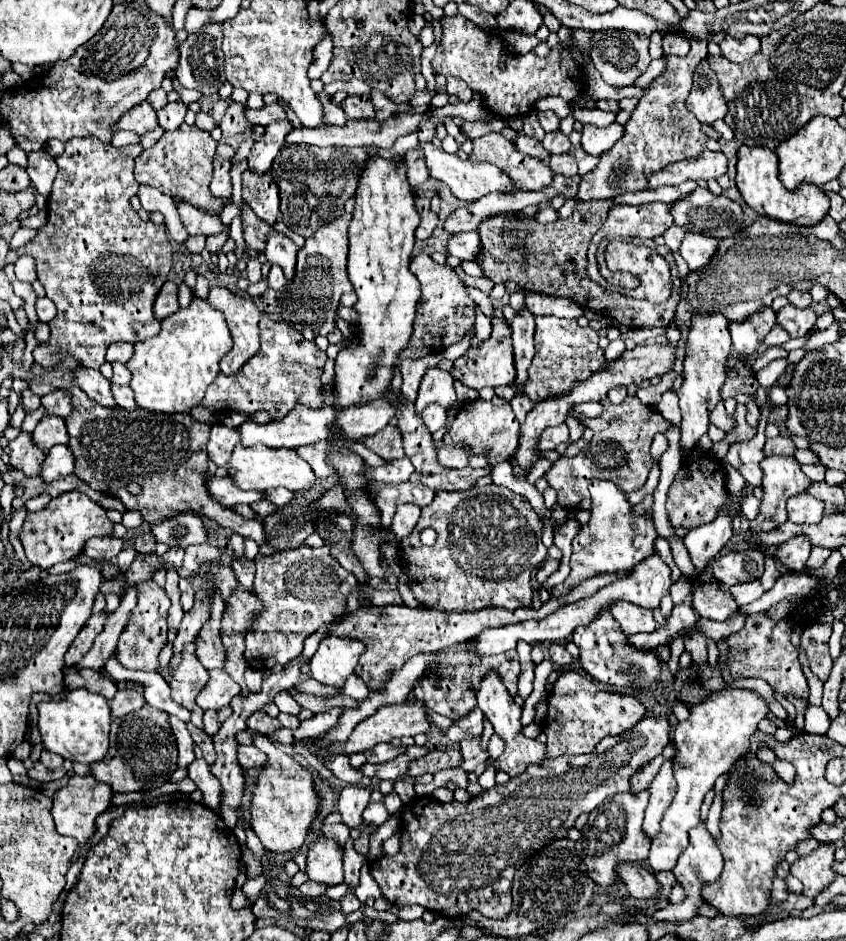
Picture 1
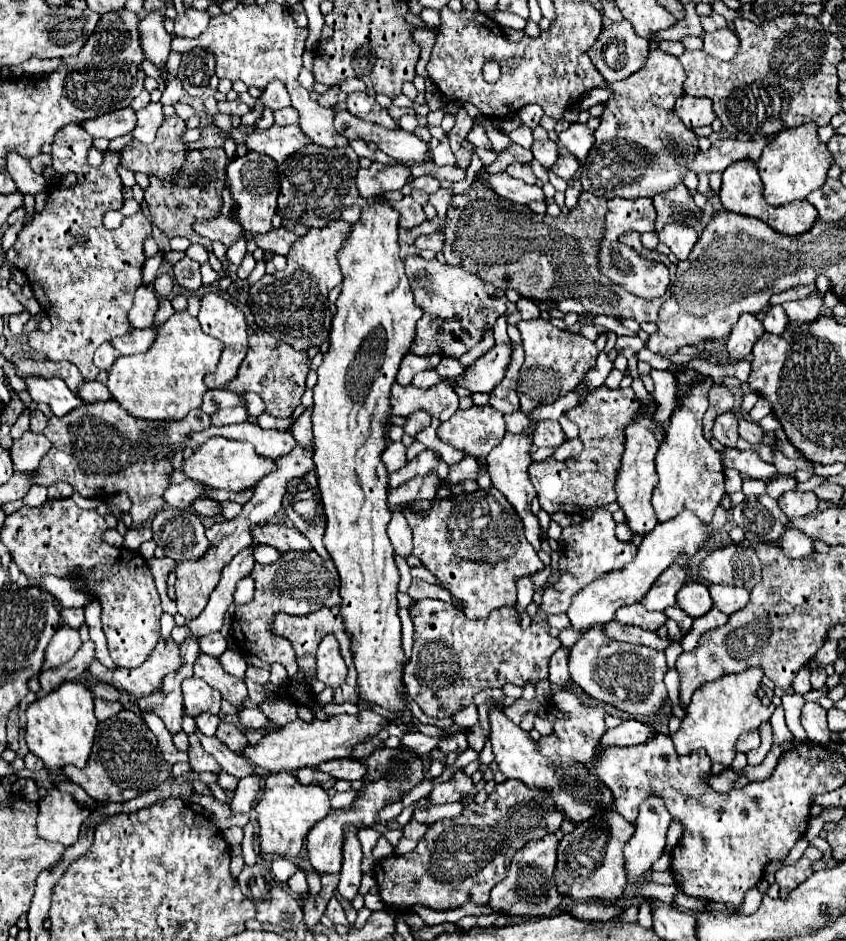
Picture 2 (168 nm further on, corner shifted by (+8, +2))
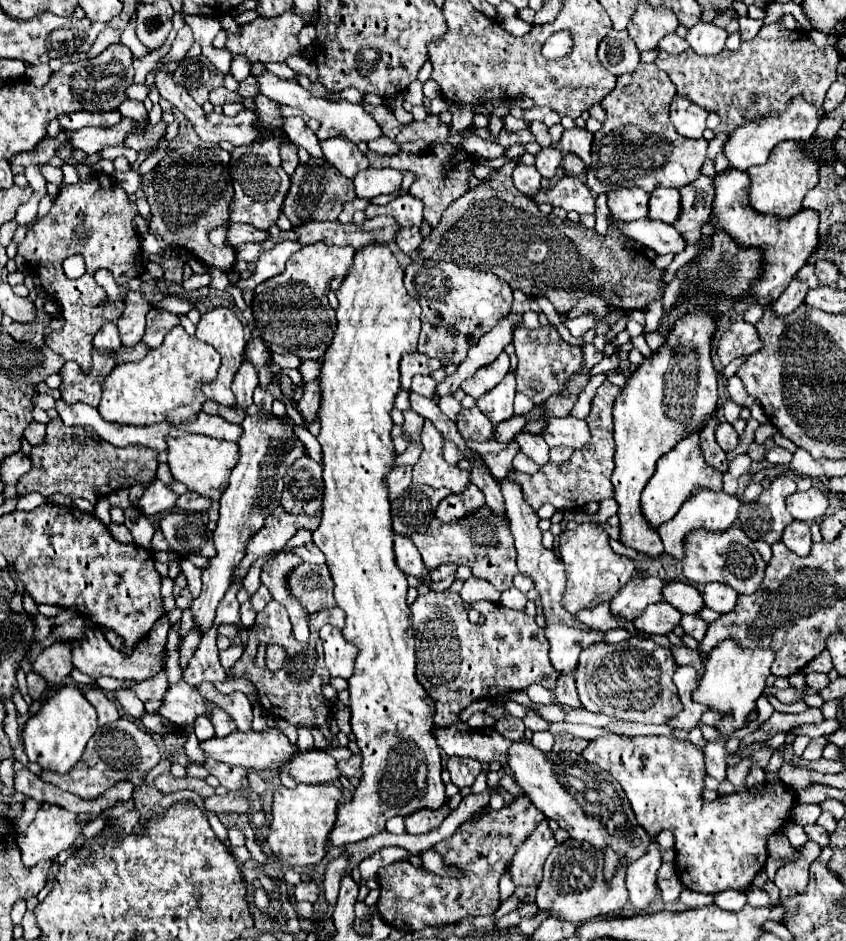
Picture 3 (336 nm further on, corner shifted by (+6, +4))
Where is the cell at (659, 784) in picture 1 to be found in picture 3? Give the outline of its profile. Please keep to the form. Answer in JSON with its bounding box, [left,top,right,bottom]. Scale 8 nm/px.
[627,838,661,910]

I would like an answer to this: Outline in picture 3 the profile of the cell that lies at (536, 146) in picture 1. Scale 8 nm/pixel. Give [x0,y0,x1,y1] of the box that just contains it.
[421,160,663,314]

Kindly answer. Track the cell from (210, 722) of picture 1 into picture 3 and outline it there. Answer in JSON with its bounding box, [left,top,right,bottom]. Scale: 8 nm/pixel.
[193,714,215,742]

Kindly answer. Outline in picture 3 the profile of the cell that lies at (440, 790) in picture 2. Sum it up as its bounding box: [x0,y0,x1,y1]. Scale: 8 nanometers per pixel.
[405,802,451,834]

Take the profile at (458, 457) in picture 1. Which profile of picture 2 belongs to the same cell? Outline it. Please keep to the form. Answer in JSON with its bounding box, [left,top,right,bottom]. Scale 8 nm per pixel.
[389,450,449,488]

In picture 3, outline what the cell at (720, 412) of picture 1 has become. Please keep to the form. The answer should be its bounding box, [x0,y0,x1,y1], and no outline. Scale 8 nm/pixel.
[715,422,739,452]

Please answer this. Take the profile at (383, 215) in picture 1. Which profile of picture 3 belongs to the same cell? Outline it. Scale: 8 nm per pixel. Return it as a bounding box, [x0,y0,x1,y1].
[313,242,447,846]

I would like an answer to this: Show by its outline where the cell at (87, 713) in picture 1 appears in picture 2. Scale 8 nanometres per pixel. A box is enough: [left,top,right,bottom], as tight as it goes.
[25,682,97,770]

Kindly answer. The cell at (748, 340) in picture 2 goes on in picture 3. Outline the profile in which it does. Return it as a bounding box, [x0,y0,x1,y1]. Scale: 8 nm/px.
[717,320,763,366]

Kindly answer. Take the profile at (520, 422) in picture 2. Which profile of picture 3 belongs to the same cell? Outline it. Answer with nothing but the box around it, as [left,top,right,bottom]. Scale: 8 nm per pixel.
[513,432,549,464]

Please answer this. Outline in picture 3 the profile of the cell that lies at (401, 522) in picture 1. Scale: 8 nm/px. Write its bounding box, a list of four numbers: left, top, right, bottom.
[395,534,423,576]

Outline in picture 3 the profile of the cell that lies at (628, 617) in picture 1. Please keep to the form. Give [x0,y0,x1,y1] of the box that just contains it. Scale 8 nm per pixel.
[633,602,681,634]

